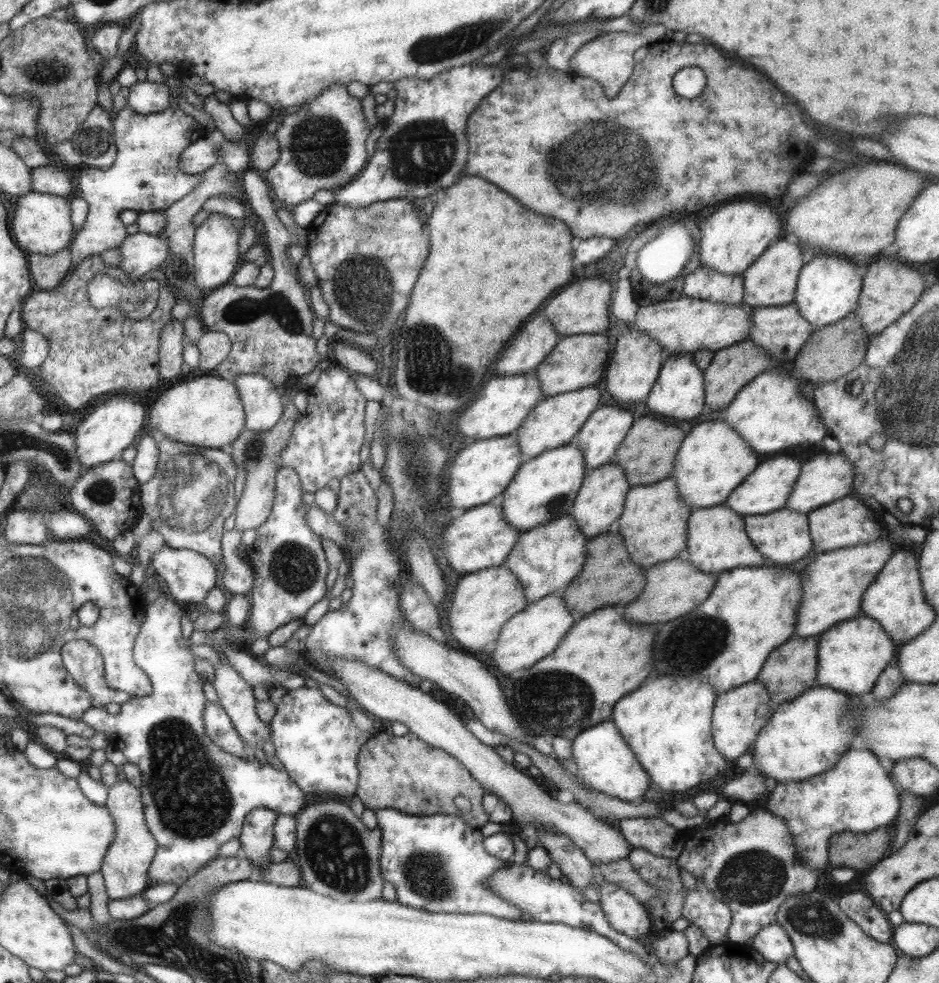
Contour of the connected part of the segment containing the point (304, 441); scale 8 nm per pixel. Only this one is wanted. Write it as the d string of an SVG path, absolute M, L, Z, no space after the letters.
M344 368L326 369L319 380L306 388L306 414L301 415L292 429L288 445L280 452L278 469L294 468L304 493L316 493L328 487L332 478L338 481L360 466L360 447L364 443L364 408L367 397L355 385L354 376Z

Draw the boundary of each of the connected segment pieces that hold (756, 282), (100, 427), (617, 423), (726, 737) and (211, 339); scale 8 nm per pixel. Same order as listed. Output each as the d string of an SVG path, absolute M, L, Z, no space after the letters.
M784 238L776 239L766 252L756 259L745 270L744 286L745 294L743 302L752 307L762 306L786 306L794 302L796 296L797 282L801 269L805 266L804 248L798 246L798 242L784 240Z
M118 396L100 404L92 414L86 416L86 420L78 426L78 430L72 430L76 438L76 454L80 464L95 467L119 460L124 449L134 444L134 438L140 434L142 428L145 428L144 420L146 420L144 406L132 401L129 397Z
M599 406L575 437L584 454L587 469L614 461L618 447L634 424L632 412L618 406Z
M758 680L746 682L734 690L719 693L712 713L714 746L726 761L734 763L739 756L748 752L752 744L755 744L760 729L772 718L774 711L766 686Z
M206 330L198 339L196 346L200 351L199 369L203 372L213 371L230 354L231 340L225 332Z

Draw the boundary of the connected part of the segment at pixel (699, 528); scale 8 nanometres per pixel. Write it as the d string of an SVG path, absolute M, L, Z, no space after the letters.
M728 505L698 508L691 512L688 522L687 551L689 561L702 572L719 574L740 566L764 566L770 561L758 553L746 532L744 517L731 510Z

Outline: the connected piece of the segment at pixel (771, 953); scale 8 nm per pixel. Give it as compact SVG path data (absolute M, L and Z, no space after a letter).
M777 922L764 926L752 939L752 948L768 961L780 965L785 964L790 956L794 956L792 939Z

